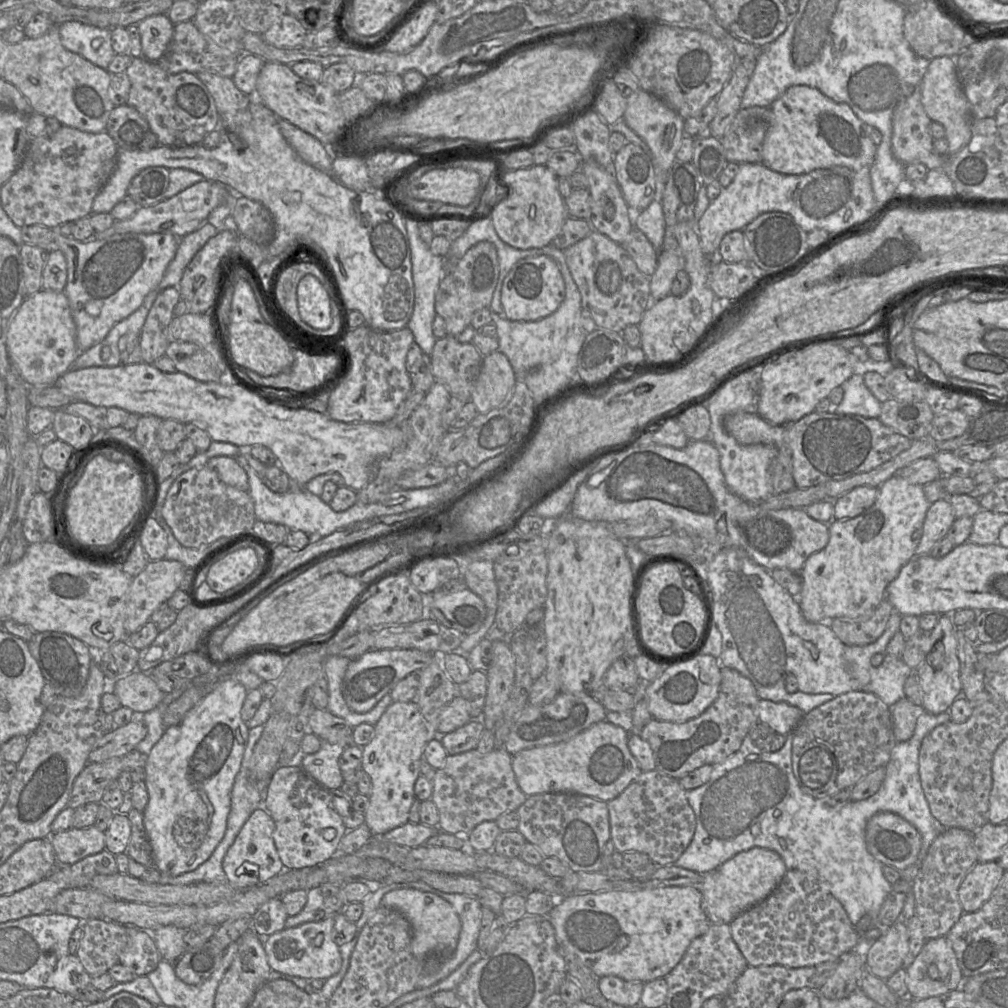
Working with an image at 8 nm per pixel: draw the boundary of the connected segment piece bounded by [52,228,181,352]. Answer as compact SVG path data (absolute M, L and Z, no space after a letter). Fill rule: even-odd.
M54 229L54 246L65 256L67 283L63 290L75 322L79 351L100 343L120 321L130 316L145 297L157 290L175 257L179 239L171 233L124 233L96 240L77 241Z

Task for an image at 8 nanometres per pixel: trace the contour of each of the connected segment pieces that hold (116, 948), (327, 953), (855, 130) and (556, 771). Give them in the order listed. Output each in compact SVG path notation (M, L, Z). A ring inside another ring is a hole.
M92 918L83 921L81 925L83 935L78 944L76 955L91 977L101 975L119 963L119 956L127 943L127 926L105 918Z
M335 916L326 919L306 922L263 938L263 948L267 962L272 970L290 976L305 979L327 979L335 975L341 968L342 958L339 946L332 939Z
M807 85L789 87L770 106L773 118L762 145L762 164L786 175L800 175L816 169L833 166L861 169L870 167L876 155L877 146L870 138L870 127L861 121L845 103L837 103L818 89Z
M607 721L598 722L571 739L519 751L512 758L518 786L527 797L544 793L577 793L609 802L641 773L628 748L630 733Z

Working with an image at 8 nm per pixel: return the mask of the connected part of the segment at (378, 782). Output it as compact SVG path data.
M413 701L392 702L373 727L373 738L362 747L361 768L372 782L369 806L364 818L372 835L382 836L408 822L409 811L415 800L414 784L420 775L423 751L434 733Z

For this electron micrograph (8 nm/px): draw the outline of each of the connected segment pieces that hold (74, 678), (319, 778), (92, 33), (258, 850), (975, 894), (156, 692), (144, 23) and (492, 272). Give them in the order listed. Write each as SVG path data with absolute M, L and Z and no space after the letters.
M35 632L28 642L29 650L37 661L46 682L52 685L56 695L77 697L86 685L90 665L95 653L82 641L60 632Z
M322 741L316 753L300 756L300 766L322 787L340 789L344 781L339 768L339 758L345 747Z
M67 21L59 25L62 45L93 64L107 70L116 54L111 44L111 29Z
M263 807L256 808L244 823L222 862L227 883L234 889L245 890L265 883L284 870L273 840L274 828L272 817Z
M997 861L977 862L960 884L958 897L964 912L974 912L991 897L1005 870Z
M139 670L113 682L112 692L119 698L123 707L130 708L136 715L152 710L164 697L152 676Z
M166 14L146 17L137 23L141 38L142 57L156 62L169 48L173 38L174 24Z
M489 241L472 246L442 278L435 295L435 311L445 321L447 335L456 337L469 325L473 314L489 307L499 277L497 250Z

